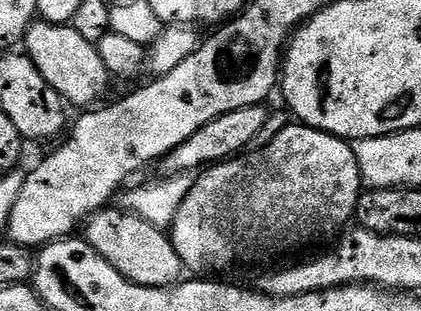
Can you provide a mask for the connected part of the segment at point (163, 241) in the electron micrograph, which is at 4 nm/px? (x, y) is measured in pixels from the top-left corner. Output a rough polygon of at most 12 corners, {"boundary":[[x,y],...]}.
{"boundary":[[119,207],[82,237],[135,285],[179,285],[171,236]]}

